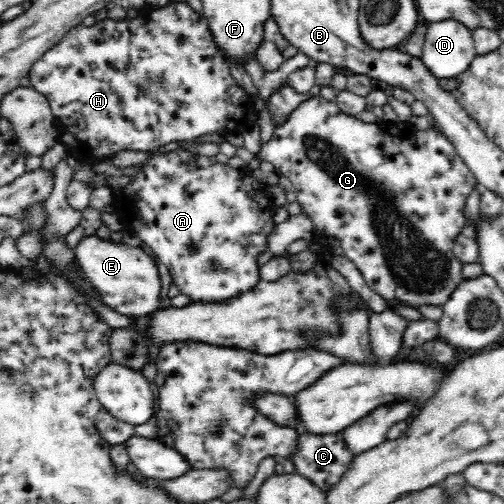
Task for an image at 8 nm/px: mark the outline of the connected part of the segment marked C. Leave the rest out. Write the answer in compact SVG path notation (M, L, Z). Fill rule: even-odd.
M299 431L300 446L290 462L297 474L311 480L320 490L331 489L346 474L354 455L342 443L342 432L328 435Z

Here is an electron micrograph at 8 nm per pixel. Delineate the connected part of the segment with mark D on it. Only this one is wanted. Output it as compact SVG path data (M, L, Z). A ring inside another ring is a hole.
M457 21L430 23L419 59L434 78L463 73L476 56L473 32Z

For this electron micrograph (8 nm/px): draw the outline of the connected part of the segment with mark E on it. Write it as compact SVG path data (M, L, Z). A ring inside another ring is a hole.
M97 236L83 238L73 250L80 263L82 275L95 288L103 301L117 313L143 317L160 309L163 288L154 256L143 246L134 247Z

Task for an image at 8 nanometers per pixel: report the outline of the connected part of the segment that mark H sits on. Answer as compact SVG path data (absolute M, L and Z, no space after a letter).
M169 2L166 6L160 6L156 9L156 14L146 22L140 22L139 17L130 20L121 21L105 20L98 21L94 26L84 27L83 25L72 28L56 46L47 50L30 67L28 77L31 85L38 90L49 101L52 112L55 117L55 126L57 127L58 139L65 144L69 154L75 156L81 162L93 162L98 157L110 158L114 153L120 150L135 150L136 152L155 153L162 146L170 142L192 141L206 134L216 134L226 131L226 126L240 124L241 130L245 129L250 123L254 122L259 113L254 107L254 98L247 94L242 86L232 77L228 65L222 57L221 50L216 46L213 40L209 23L205 20L202 13L194 13L190 6L184 2Z

